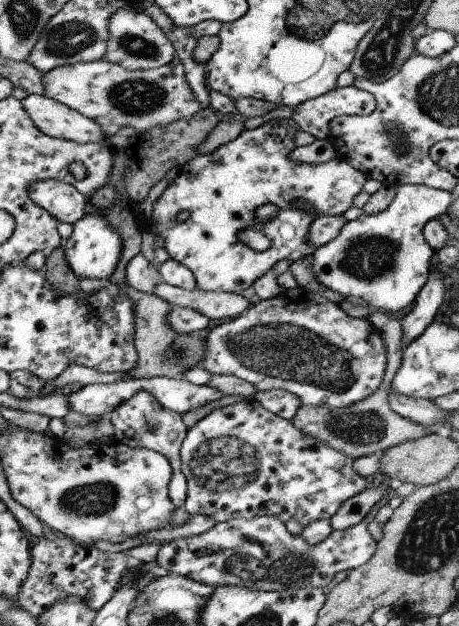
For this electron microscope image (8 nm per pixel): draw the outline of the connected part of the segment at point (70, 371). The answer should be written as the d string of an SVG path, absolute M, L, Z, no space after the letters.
M71 363L67 365L55 379L55 386L57 388L69 385L69 383L78 383L82 387L87 384L108 384L116 381L135 380L134 377L129 377L127 372L112 371L111 373L99 373L93 371L89 367Z

